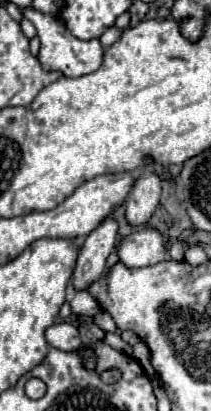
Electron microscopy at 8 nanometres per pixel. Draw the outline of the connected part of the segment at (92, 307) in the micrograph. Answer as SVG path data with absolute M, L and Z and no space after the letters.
M86 290L77 291L70 301L70 306L76 316L94 316L100 310L98 302Z

